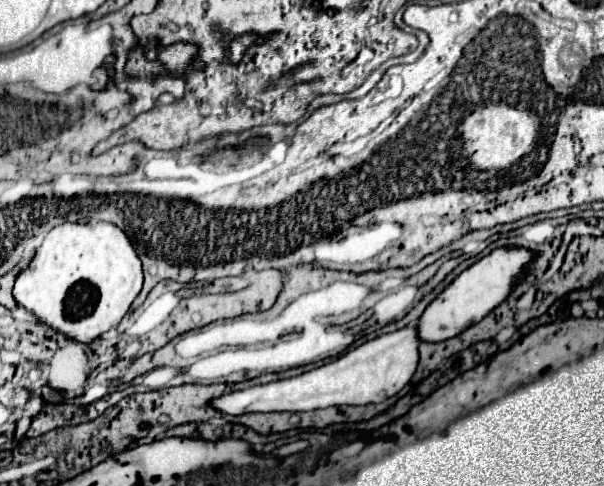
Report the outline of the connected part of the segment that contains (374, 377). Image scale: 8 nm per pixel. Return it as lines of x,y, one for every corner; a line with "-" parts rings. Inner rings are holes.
407,325
399,331
375,337
351,351
345,351
335,361
325,363
313,371
301,373
291,379
281,379
275,383
249,387
213,399
211,405
229,415
243,415
253,411
313,411
319,407
333,405
367,405
383,403
385,399
397,395
413,377
419,361
419,333
417,325

